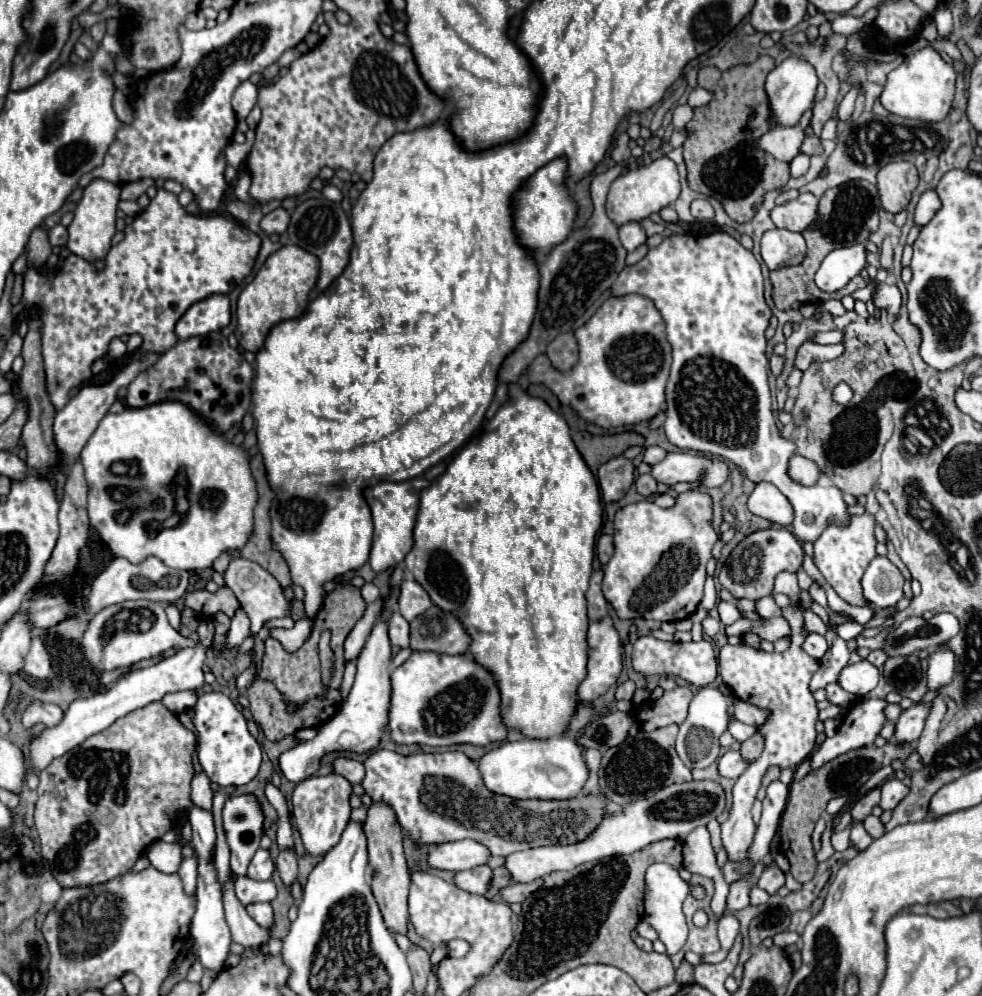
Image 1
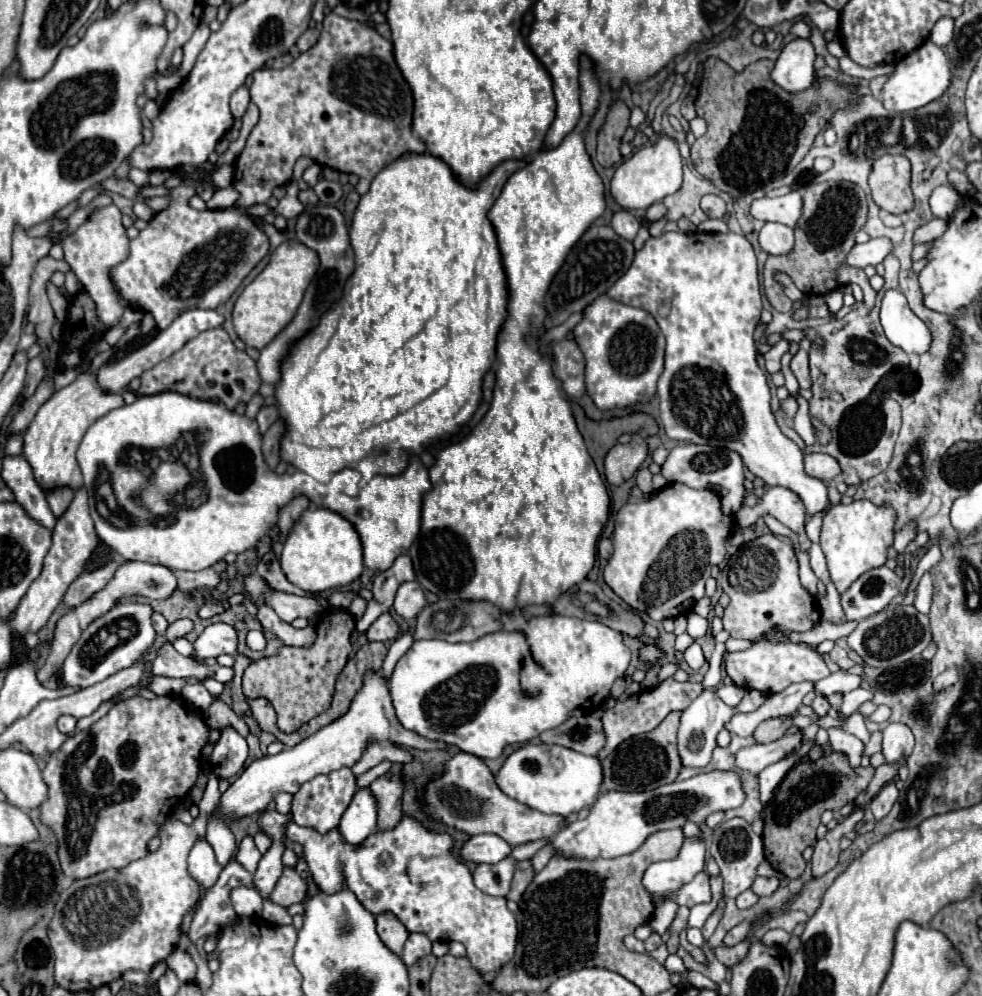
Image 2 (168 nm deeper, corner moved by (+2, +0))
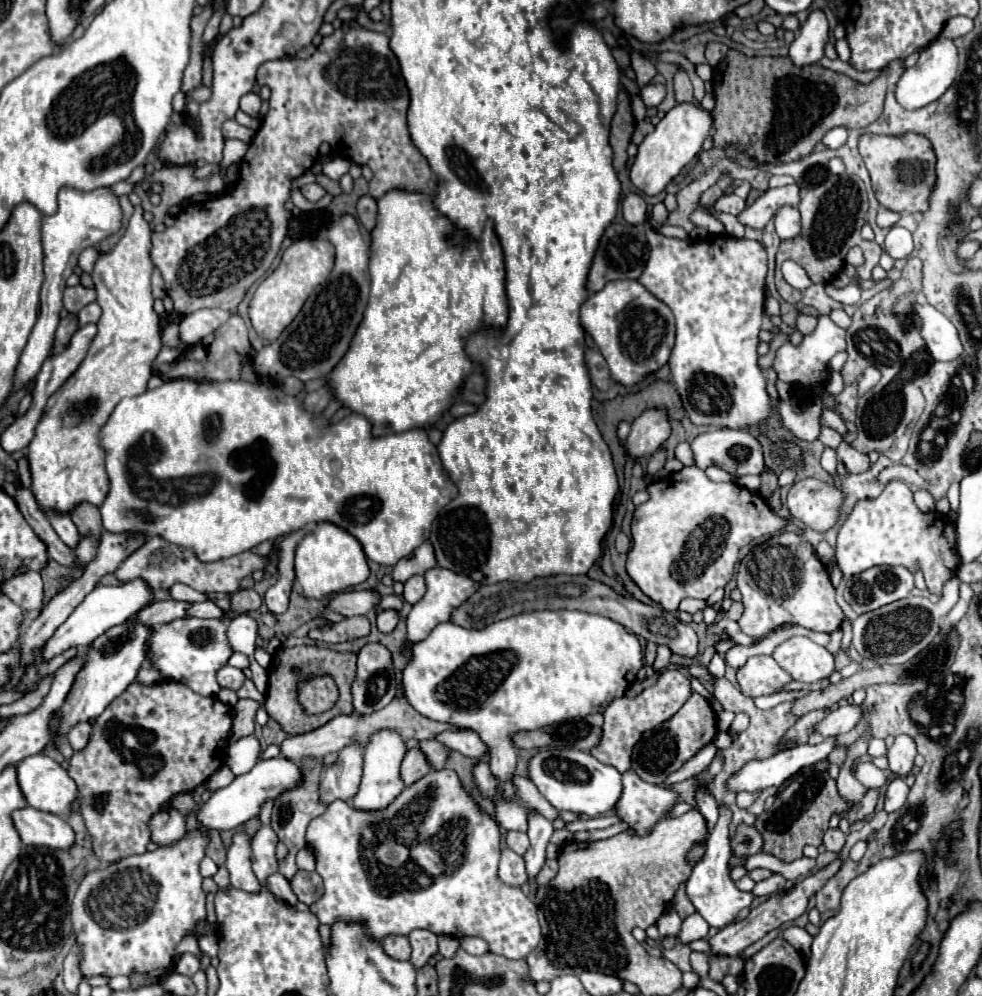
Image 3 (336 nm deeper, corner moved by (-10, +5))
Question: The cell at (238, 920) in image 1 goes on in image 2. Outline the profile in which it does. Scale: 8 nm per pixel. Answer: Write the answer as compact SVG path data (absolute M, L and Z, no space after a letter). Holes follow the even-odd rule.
M209 816L209 824L207 824L207 842L211 844L211 848L215 850L215 856L217 856L217 862L221 866L225 866L231 856L235 854L235 848L237 848L237 842L235 842L235 836L233 832L227 828L227 824L217 818L217 816Z

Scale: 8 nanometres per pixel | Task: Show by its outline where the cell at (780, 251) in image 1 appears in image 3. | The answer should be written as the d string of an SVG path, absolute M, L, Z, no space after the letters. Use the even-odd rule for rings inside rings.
M781 207L775 215L775 231L781 241L795 239L801 231L801 217L795 207Z

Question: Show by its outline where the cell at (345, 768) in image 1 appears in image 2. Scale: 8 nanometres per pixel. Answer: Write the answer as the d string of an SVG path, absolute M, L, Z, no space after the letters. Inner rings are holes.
M371 744L363 750L363 756L361 760L353 766L353 774L355 776L361 776L363 772L367 772L369 768L377 766L379 762L383 760L391 760L391 762L401 762L401 764L407 764L407 762L413 762L413 756L409 750L401 748L401 746L393 746L393 744Z

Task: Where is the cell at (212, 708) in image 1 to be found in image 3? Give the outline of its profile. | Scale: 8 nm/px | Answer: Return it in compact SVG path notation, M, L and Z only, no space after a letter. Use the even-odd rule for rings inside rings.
M175 619L171 623L155 627L155 633L149 643L149 655L153 655L153 669L159 669L161 675L169 681L185 683L189 689L203 697L215 697L219 693L219 683L215 673L223 667L233 653L227 643L227 625L221 619Z

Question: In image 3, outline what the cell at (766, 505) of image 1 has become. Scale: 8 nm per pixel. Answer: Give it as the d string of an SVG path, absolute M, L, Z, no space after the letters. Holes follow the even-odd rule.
M819 479L795 481L787 495L789 513L815 531L827 531L835 525L841 503L843 493Z

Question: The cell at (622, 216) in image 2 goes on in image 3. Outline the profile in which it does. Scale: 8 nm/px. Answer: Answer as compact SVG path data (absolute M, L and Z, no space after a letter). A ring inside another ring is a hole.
M631 193L631 195L627 195L627 197L623 199L621 209L623 209L623 217L625 217L625 221L627 221L629 225L643 225L645 219L647 219L647 205L645 205L645 201L643 201L639 195L635 195L635 193Z

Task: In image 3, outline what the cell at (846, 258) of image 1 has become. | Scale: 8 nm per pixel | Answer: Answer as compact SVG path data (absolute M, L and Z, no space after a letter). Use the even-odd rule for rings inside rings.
M891 227L887 237L885 237L885 251L893 257L893 259L905 259L911 255L913 251L913 239L911 233L903 227Z

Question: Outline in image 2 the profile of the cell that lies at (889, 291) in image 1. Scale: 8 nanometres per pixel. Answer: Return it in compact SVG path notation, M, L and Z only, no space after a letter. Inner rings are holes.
M889 290L885 294L881 304L881 324L889 342L909 354L925 354L931 346L927 324L911 312L907 298L899 290Z

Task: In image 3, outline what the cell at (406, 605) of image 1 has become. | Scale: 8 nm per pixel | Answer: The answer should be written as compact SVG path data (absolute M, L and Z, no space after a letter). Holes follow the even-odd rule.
M415 575L411 577L407 583L405 583L405 593L403 593L403 599L411 605L415 605L419 599L423 599L427 591L427 585L425 585L425 579L421 575Z

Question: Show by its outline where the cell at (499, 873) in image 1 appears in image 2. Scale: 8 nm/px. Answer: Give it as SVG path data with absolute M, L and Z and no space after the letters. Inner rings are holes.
M531 860L519 862L519 868L517 868L517 872L515 872L515 880L513 880L513 884L511 884L511 892L509 892L507 900L519 902L521 896L523 896L523 892L525 892L525 888L527 888L529 882L533 880L533 876L535 876L535 872L533 872Z

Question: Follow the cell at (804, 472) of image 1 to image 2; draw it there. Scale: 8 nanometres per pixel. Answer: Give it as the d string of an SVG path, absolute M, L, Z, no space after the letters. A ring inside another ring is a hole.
M817 452L817 454L807 454L805 456L805 472L813 478L831 482L831 480L841 476L841 466L833 456Z

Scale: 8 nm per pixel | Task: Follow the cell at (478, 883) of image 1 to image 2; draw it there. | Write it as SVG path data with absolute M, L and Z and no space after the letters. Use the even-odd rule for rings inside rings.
M505 858L497 864L479 864L473 870L475 886L491 896L507 896L511 890L511 880L517 860Z

